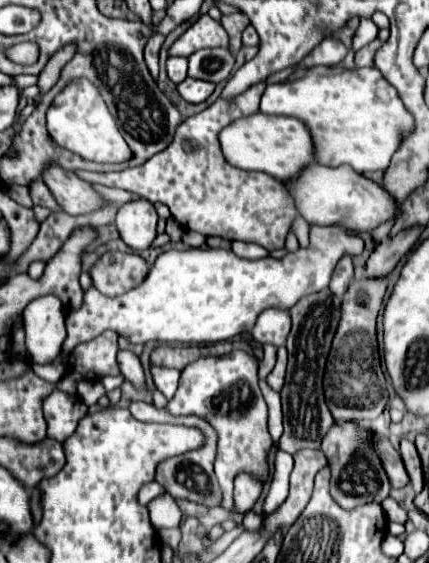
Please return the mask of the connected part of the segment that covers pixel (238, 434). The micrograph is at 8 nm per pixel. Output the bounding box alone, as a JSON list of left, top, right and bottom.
[167,350,273,510]

